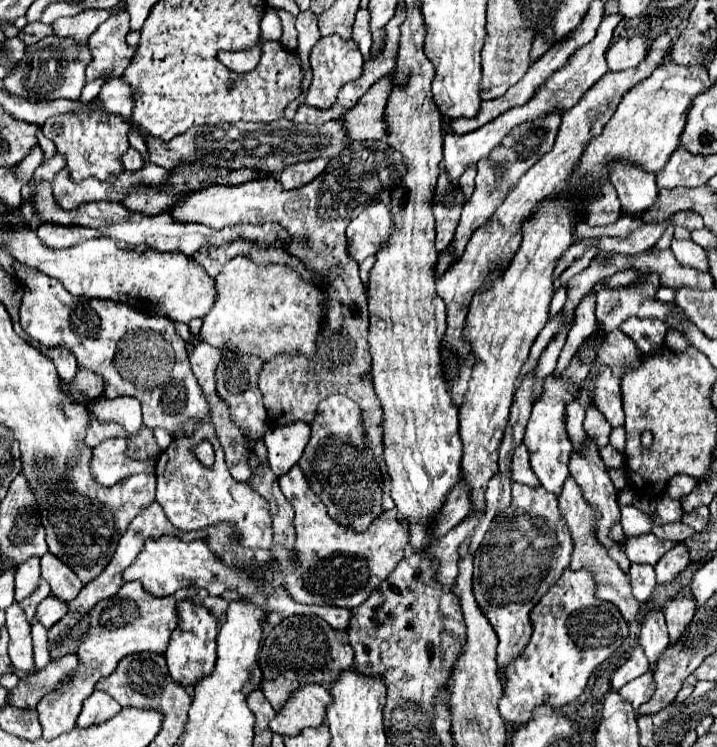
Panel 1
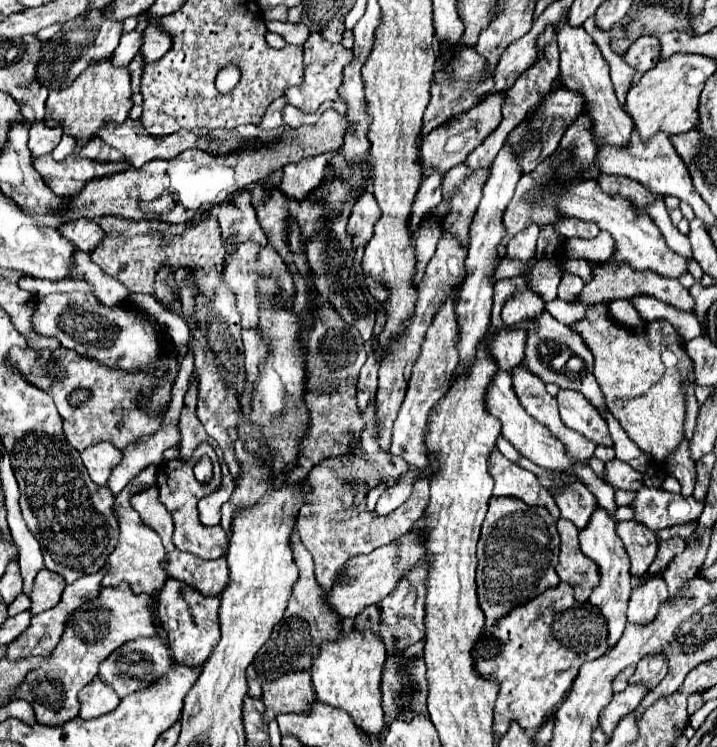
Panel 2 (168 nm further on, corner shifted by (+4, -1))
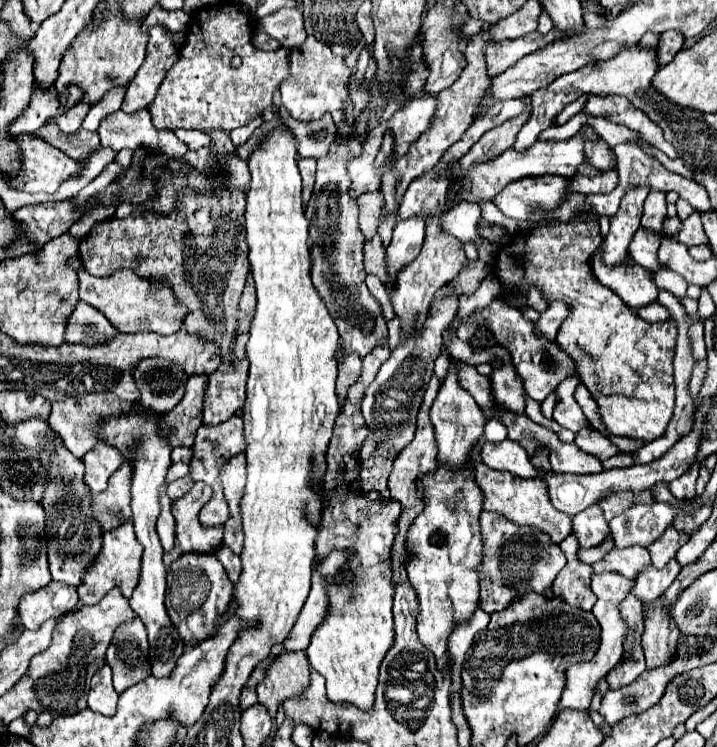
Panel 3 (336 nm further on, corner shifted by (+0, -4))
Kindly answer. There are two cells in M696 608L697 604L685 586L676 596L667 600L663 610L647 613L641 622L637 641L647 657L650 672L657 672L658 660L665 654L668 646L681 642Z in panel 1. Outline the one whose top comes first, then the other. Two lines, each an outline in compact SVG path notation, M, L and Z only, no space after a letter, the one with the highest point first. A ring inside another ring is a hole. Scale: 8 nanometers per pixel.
M683 587L680 592L667 600L663 606L663 615L669 635L669 646L681 642L690 622L692 621L697 604L687 587Z
M652 610L641 622L641 630L638 633L639 645L647 657L650 672L656 673L658 660L665 654L669 646L669 635L663 610Z

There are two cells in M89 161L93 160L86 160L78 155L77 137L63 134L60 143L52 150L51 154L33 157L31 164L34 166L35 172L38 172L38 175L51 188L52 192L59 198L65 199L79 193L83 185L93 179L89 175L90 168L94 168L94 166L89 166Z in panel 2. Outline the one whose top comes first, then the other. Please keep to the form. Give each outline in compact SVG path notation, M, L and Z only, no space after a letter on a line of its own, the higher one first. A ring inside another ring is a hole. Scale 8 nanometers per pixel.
M63 134L60 143L52 150L51 155L54 157L54 160L62 161L66 156L74 153L78 153L77 137Z
M78 153L70 154L62 161L54 160L51 154L47 154L33 157L31 164L52 192L59 198L65 199L79 193L83 185L93 179L89 175L90 168L94 166L89 166L89 161L93 160L86 160Z

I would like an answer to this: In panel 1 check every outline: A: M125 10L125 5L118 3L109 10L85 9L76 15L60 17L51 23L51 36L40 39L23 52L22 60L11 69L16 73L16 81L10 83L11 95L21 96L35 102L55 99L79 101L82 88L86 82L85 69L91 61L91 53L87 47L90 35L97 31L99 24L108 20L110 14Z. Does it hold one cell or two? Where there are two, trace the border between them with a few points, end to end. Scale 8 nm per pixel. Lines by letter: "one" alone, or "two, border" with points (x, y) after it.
A: two, border (51, 36), (69, 40), (86, 44)

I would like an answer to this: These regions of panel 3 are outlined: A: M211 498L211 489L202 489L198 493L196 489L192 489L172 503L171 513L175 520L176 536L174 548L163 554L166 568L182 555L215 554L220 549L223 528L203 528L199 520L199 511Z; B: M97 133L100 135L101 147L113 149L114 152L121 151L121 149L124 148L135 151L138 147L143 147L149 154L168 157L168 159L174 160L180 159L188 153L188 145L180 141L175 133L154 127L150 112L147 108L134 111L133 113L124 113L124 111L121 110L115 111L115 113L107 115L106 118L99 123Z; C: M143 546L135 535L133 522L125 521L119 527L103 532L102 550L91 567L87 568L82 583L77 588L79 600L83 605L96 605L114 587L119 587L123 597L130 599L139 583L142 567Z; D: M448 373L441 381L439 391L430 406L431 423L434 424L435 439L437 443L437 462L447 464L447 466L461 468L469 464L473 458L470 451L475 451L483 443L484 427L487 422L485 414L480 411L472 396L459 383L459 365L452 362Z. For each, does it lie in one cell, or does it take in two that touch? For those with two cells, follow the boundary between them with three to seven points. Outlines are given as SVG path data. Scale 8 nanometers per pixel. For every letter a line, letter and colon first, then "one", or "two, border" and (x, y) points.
A: one
B: one
C: one
D: one

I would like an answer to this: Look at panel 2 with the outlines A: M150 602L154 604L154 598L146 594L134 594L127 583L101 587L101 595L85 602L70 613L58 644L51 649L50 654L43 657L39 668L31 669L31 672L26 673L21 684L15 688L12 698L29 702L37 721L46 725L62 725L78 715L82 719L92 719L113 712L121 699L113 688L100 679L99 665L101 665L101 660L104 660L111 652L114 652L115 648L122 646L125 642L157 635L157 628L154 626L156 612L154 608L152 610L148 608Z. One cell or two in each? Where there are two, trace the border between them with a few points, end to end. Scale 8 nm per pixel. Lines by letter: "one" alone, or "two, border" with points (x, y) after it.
A: two, border (98, 675), (77, 694), (79, 714)

